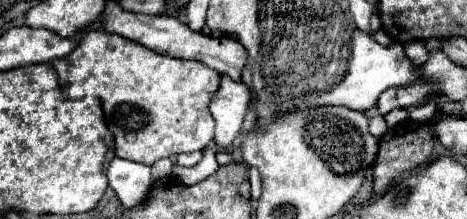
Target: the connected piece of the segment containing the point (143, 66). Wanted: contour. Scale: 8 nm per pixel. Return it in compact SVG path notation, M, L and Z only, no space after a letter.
M90 31L68 57L56 59L52 61L52 65L58 73L62 91L66 91L66 97L74 99L82 95L96 95L102 99L104 117L108 129L116 139L116 155L120 159L130 159L152 167L156 161L172 155L202 151L214 139L214 119L210 117L208 103L216 93L216 89L220 87L220 75L198 61L172 59L154 53L144 45L130 41L126 37L104 31Z

